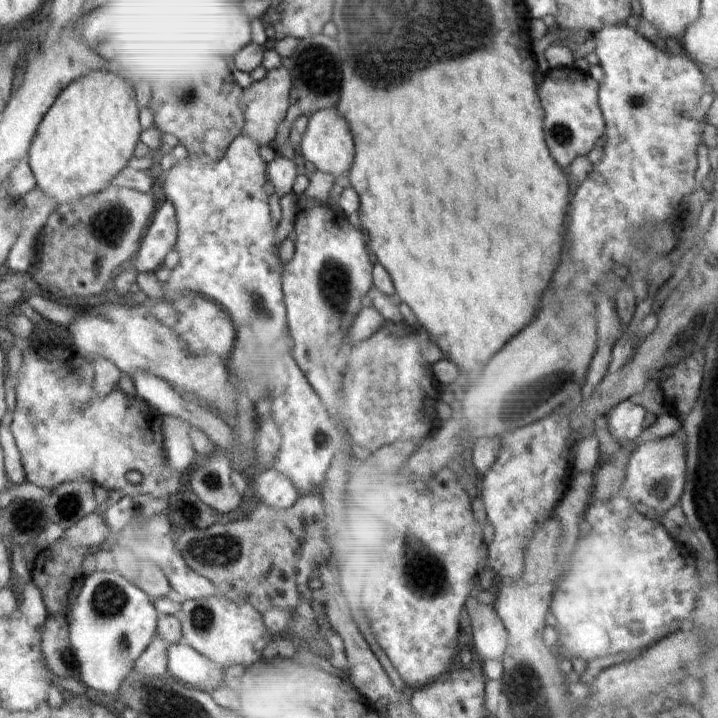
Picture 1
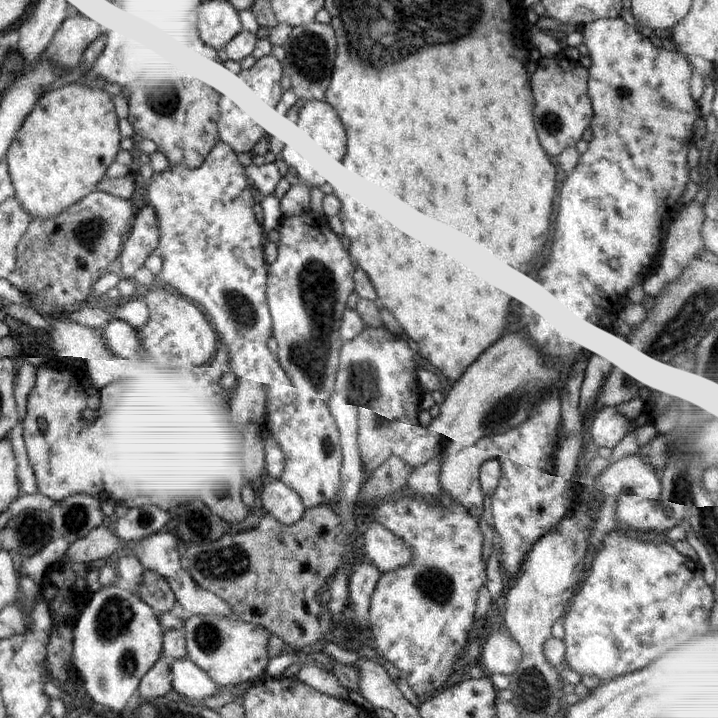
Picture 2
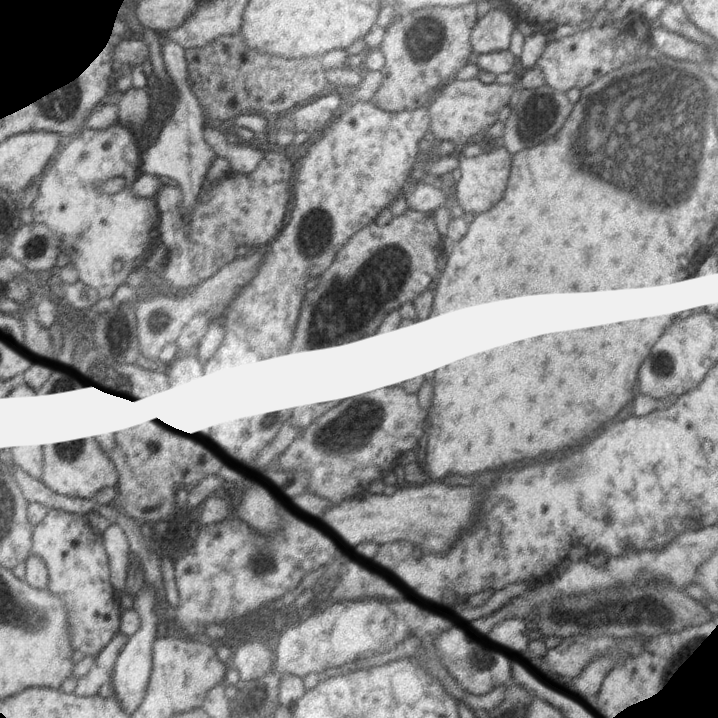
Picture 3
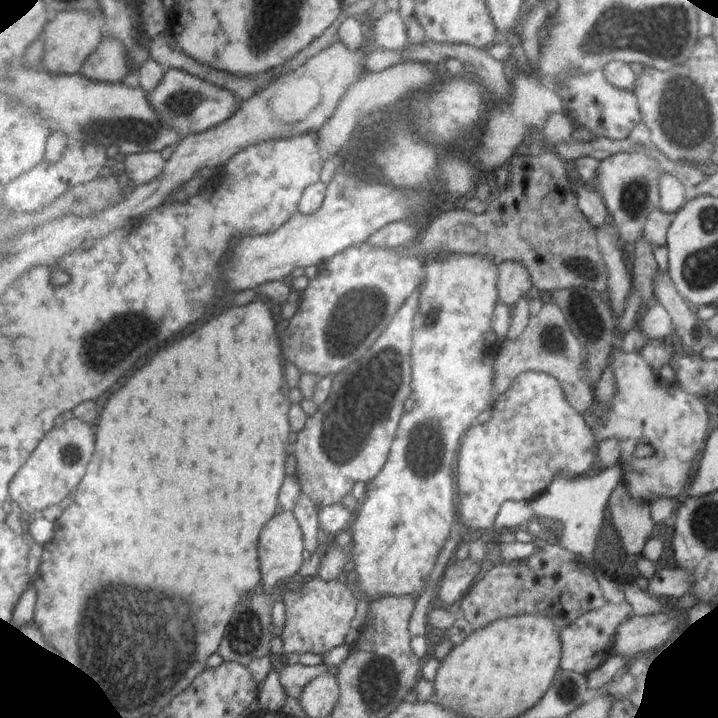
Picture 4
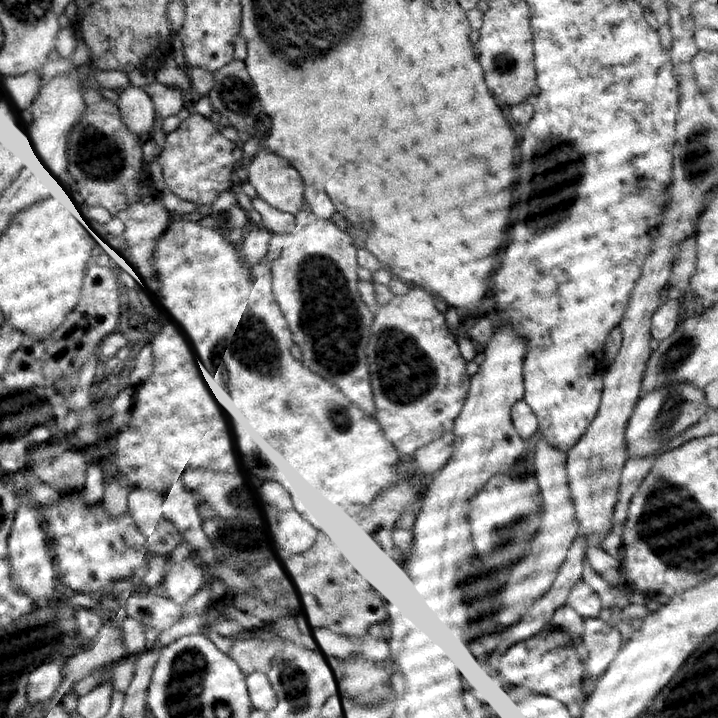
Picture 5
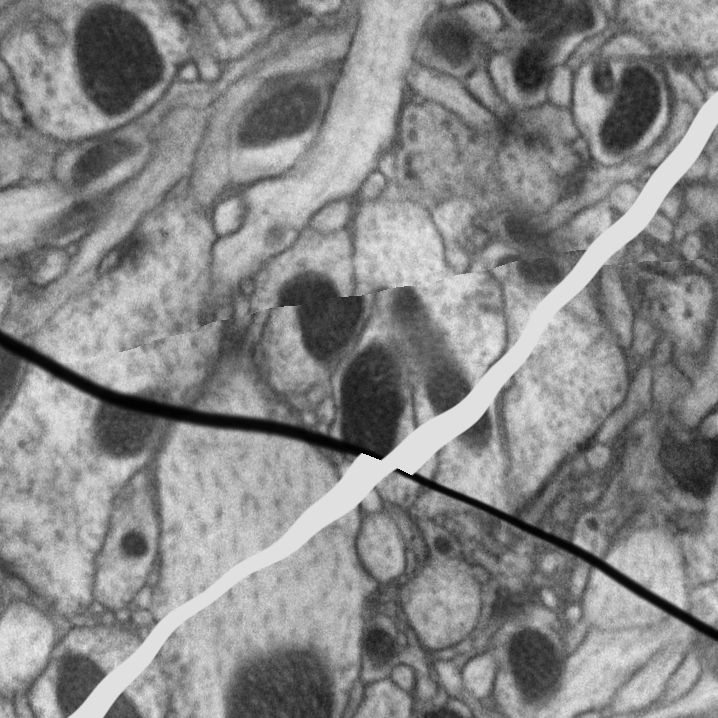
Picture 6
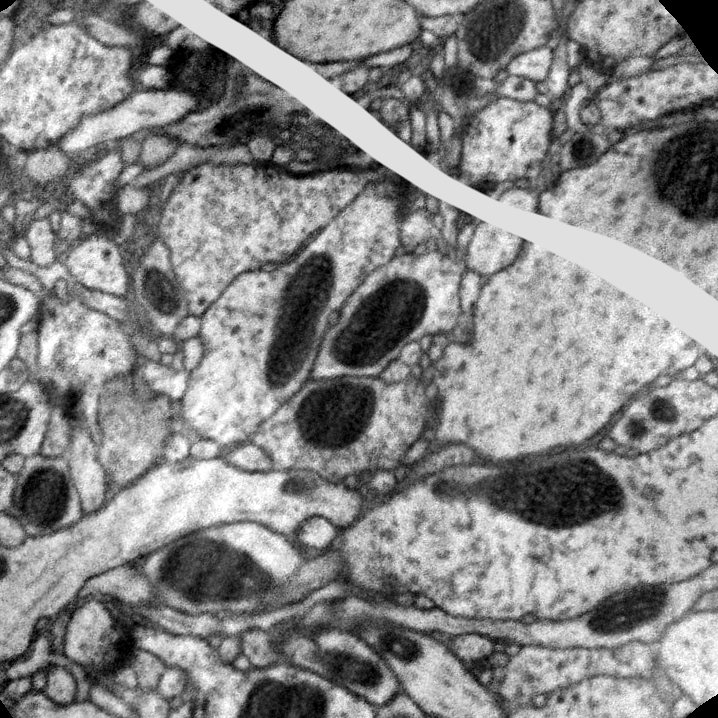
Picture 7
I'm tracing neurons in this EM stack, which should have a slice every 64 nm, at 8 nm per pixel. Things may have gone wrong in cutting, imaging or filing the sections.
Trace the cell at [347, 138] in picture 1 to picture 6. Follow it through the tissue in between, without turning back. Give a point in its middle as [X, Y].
[381, 550]

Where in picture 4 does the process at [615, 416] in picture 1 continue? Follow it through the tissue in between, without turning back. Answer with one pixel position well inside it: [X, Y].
[142, 167]

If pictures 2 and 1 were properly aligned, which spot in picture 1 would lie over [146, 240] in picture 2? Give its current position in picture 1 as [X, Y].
[165, 234]

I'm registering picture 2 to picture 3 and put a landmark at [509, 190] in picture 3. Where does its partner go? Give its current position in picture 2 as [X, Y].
[346, 126]

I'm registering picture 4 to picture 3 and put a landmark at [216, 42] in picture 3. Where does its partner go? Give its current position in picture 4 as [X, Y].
[575, 619]

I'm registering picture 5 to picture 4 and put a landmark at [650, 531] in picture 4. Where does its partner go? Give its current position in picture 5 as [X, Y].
[25, 463]

